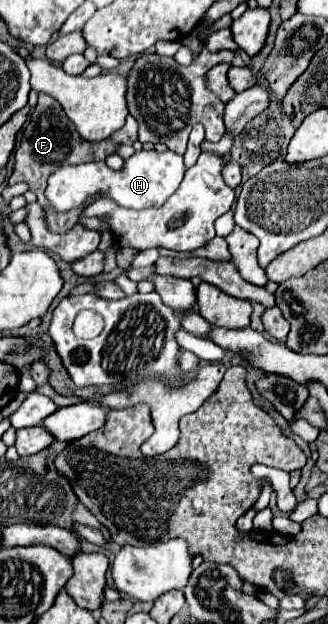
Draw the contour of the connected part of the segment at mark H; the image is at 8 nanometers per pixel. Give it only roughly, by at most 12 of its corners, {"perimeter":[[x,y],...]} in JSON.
{"perimeter":[[137,151],[103,161],[61,167],[45,193],[57,211],[103,193],[127,209],[161,207],[183,157]]}

